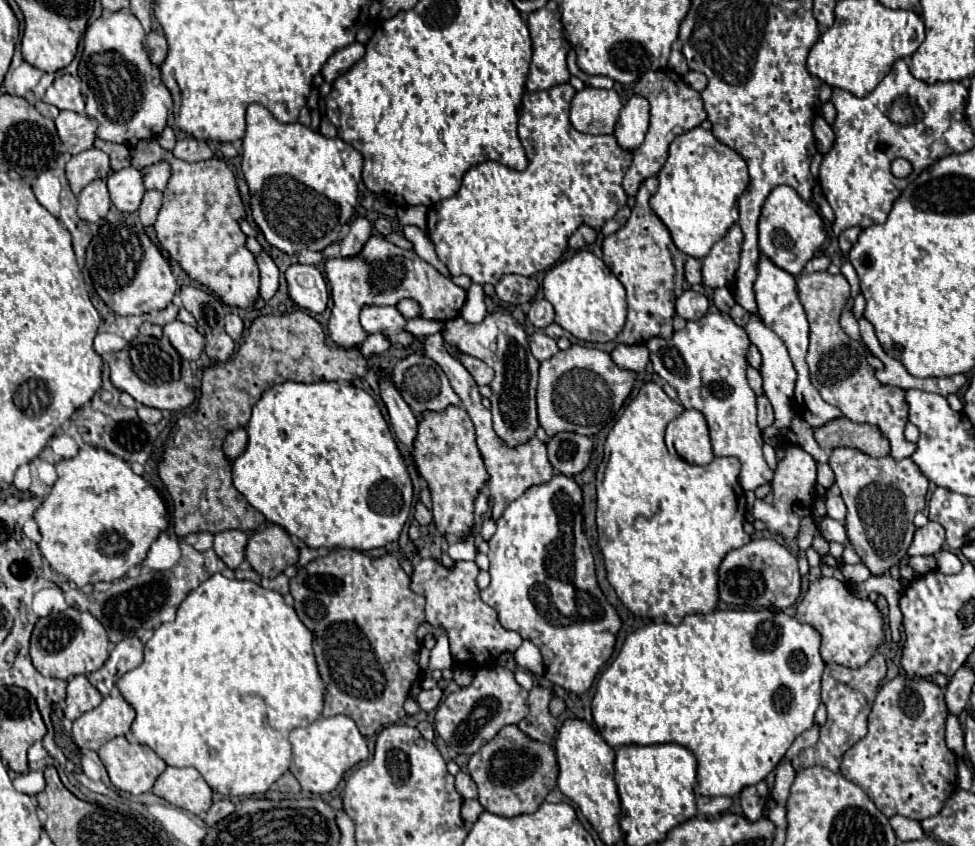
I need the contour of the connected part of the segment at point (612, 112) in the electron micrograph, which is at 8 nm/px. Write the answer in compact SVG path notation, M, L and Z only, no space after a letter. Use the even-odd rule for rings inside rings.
M585 87L571 101L571 123L581 133L611 135L621 107L621 99L613 89Z

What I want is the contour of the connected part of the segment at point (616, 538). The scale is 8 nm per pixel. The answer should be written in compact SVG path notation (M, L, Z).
M657 383L643 385L605 439L605 463L597 479L599 547L611 587L633 615L661 617L671 625L679 625L685 615L715 609L717 569L723 557L751 541L743 531L745 495L739 485L739 461L733 457L715 457L703 467L669 455L663 433L667 423L683 411L685 407L673 401Z

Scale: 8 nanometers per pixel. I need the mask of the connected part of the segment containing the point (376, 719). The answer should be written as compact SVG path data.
M335 549L299 569L291 579L293 607L315 637L313 649L325 683L323 717L347 715L357 723L363 737L371 737L383 727L405 719L403 703L413 679L419 675L419 643L415 631L425 621L425 599L413 593L409 585L411 577L393 555L371 559L353 549Z

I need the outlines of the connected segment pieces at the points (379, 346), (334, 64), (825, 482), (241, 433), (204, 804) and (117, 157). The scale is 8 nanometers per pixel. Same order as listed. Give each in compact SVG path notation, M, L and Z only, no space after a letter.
M371 333L369 337L367 337L367 341L361 345L361 353L369 359L369 357L373 357L373 355L379 355L379 353L383 353L383 351L387 351L389 349L389 343L387 343L387 339L381 335L381 333Z
M351 43L349 47L343 47L341 51L333 53L321 69L323 79L331 83L333 79L337 79L337 75L343 75L345 71L349 71L349 67L353 67L353 63L361 59L361 55L365 55L365 47L361 43Z
M817 463L817 483L825 489L829 489L833 483L835 483L835 475L831 471L829 465L823 465L823 463Z
M237 429L237 431L231 431L227 437L225 437L225 443L223 443L223 451L225 451L225 457L233 463L247 447L247 433L245 429Z
M167 767L155 781L153 793L193 815L203 815L211 807L211 787L193 767Z
M95 139L95 147L105 151L111 157L111 169L113 171L119 171L119 169L125 169L125 167L131 165L131 151L125 145L109 143L109 141L103 141L103 139Z

